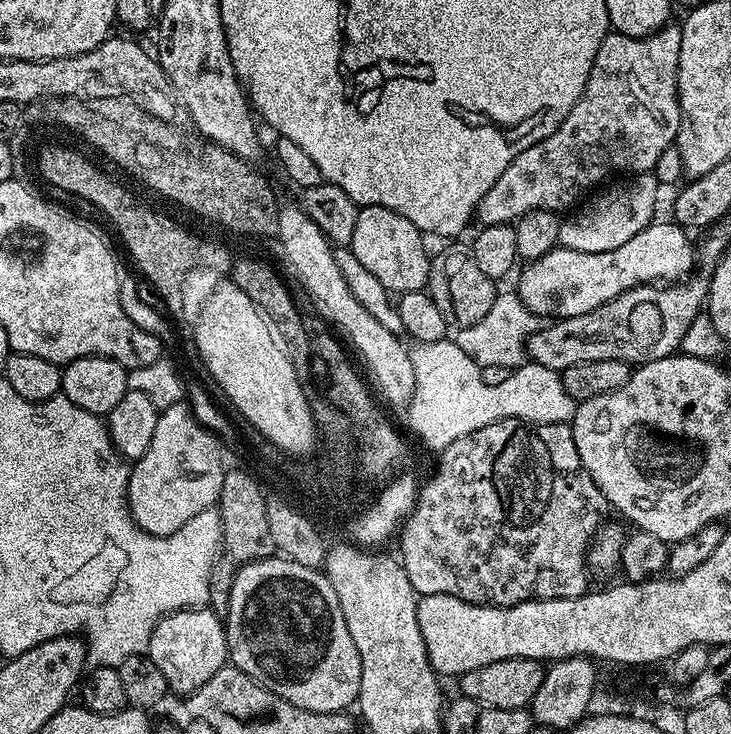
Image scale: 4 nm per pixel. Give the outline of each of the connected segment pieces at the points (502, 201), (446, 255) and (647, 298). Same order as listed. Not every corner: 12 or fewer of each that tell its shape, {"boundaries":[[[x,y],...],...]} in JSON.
{"boundaries":[[[681,25],[616,30],[580,101],[476,208],[559,213],[651,173],[680,128]],[[460,242],[431,257],[428,295],[457,327],[474,326],[497,285]],[[708,280],[640,284],[527,340],[563,368],[675,356]]]}

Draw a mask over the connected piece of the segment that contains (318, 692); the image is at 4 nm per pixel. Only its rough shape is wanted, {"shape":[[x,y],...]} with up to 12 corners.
{"shape":[[242,565],[231,667],[302,710],[359,701],[362,658],[323,571]]}

